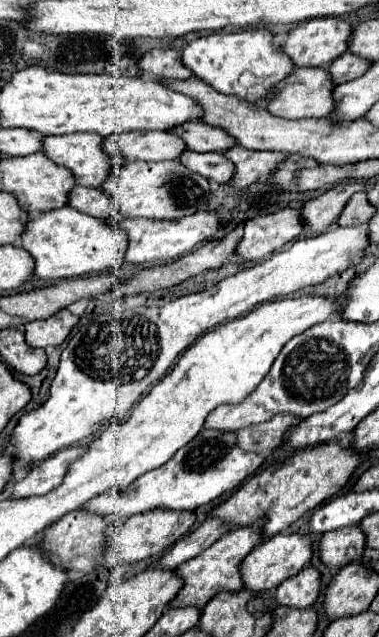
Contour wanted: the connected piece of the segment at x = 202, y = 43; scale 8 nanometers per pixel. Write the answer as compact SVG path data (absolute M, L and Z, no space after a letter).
M265 29L203 35L185 47L181 61L195 77L209 83L219 93L235 95L245 101L267 97L267 93L295 69L281 49L273 45L273 35Z

